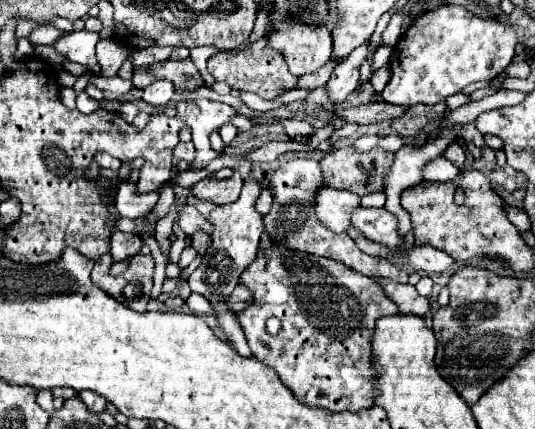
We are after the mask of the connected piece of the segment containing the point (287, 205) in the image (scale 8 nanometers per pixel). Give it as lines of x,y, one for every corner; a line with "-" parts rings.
292,159
284,163
270,179
270,193
272,193
272,209
264,215
264,231
270,235
270,239
276,245
288,245
288,249
302,251
302,253
312,253
320,257
334,259
348,269
354,269
366,277
384,277
390,281
398,283
408,283
408,271
400,269
394,261
390,259
380,259
380,257
370,257
358,249
354,239
348,233
334,233
322,225
314,213
314,193
316,189
322,189
322,169
318,161
314,159

